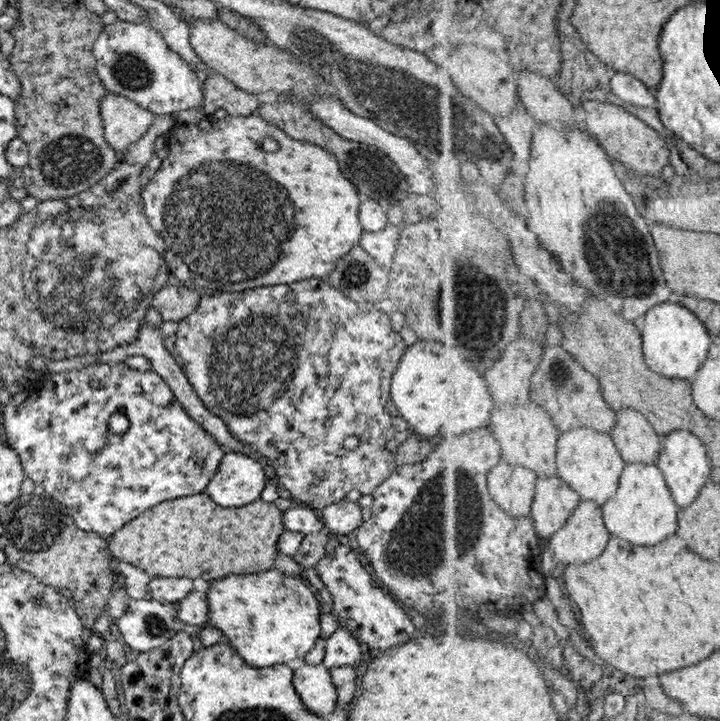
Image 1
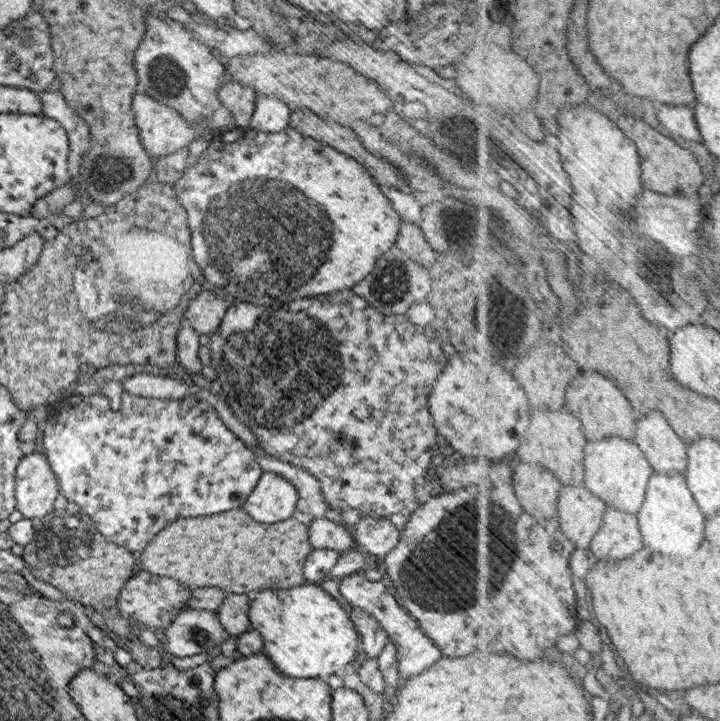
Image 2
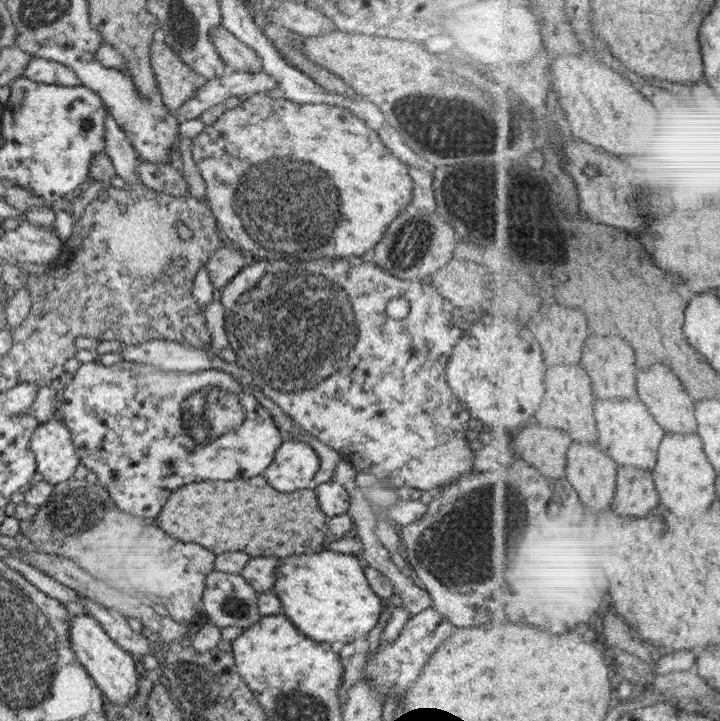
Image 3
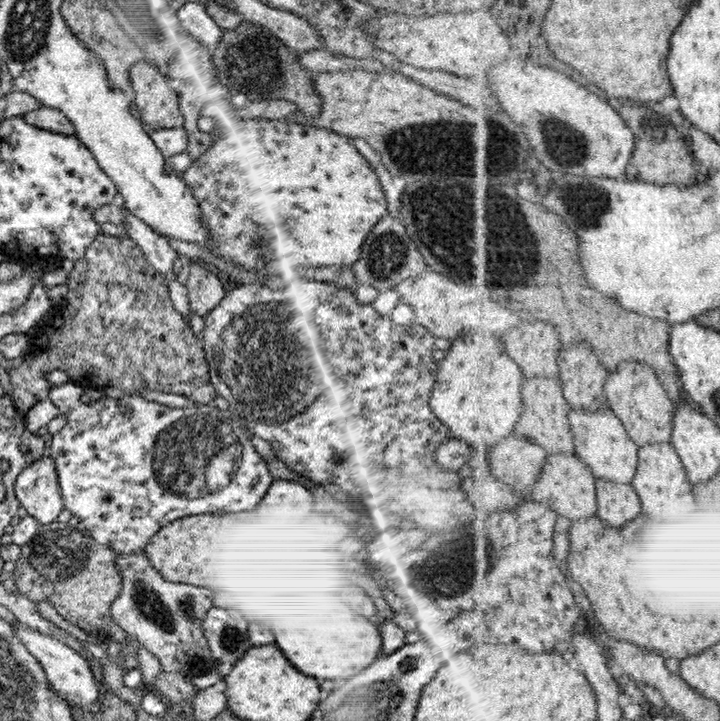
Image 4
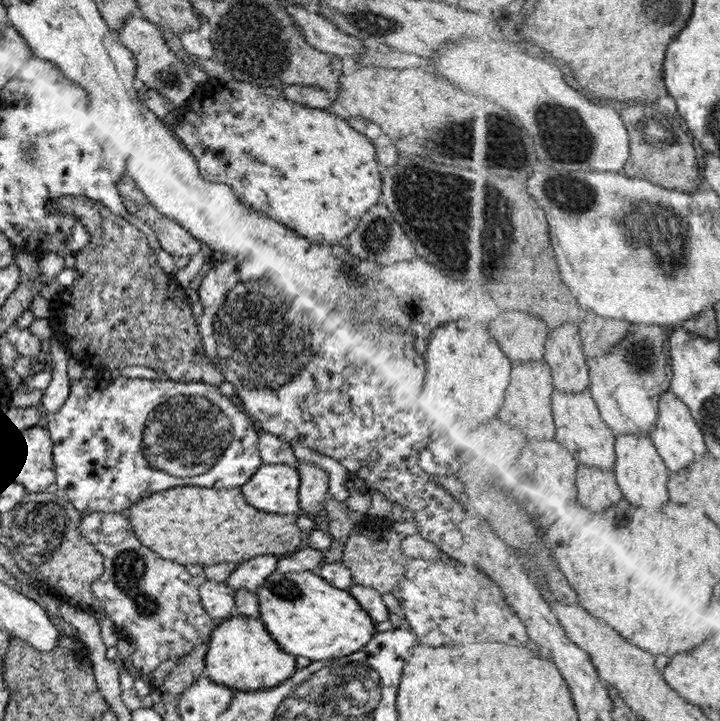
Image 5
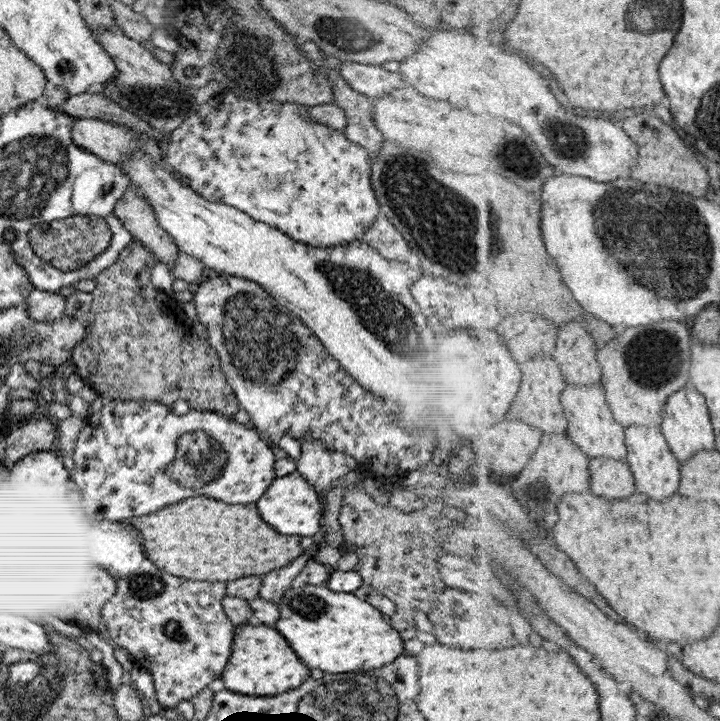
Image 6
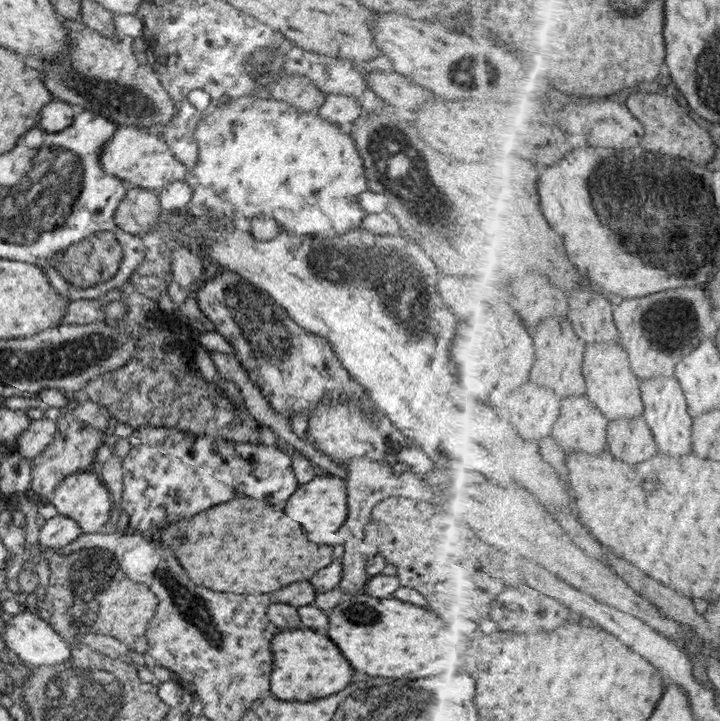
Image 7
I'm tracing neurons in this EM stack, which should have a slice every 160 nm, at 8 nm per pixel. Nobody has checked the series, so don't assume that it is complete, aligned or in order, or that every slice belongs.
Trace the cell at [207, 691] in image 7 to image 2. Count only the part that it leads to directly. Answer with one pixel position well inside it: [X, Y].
[152, 600]

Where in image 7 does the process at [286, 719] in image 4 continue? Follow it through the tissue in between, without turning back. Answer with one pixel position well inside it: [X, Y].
[307, 667]

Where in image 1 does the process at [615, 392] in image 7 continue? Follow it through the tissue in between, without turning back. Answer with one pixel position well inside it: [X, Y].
[590, 460]

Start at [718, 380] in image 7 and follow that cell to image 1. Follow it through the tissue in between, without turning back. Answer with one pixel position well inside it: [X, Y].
[685, 460]

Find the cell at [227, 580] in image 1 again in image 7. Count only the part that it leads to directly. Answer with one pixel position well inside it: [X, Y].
[387, 639]

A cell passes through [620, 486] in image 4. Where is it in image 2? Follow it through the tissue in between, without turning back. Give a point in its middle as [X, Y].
[621, 537]

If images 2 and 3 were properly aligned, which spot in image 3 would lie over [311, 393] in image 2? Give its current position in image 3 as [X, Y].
[328, 362]

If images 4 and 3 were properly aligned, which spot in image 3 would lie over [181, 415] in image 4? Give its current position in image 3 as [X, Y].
[195, 377]

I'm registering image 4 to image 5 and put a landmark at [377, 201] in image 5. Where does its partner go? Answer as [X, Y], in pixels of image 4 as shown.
[380, 212]

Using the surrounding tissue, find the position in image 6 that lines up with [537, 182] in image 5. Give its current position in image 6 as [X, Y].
[542, 191]

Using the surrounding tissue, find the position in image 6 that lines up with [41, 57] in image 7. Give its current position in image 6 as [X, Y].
[44, 40]

